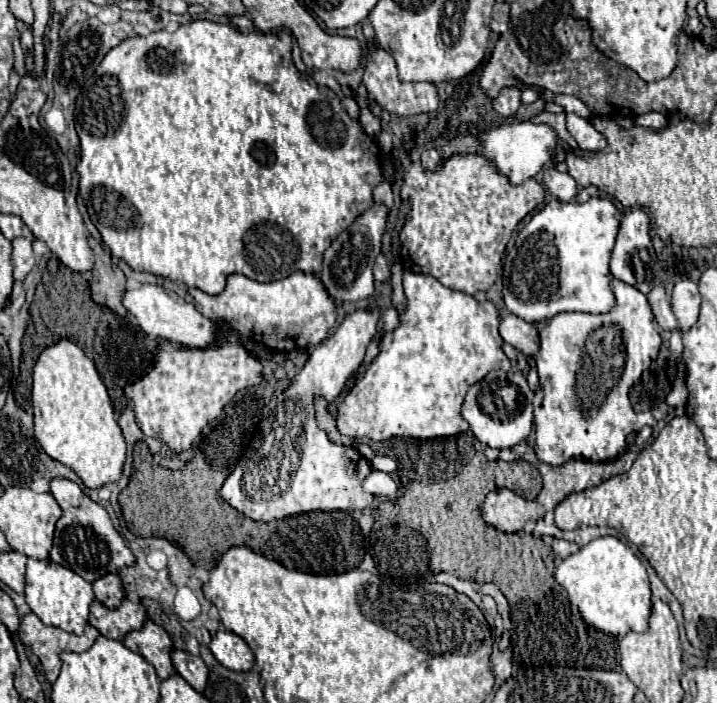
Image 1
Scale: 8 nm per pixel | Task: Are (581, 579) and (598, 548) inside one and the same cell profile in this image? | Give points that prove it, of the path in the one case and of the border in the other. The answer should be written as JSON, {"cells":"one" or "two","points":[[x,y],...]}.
{"cells":"one","points":[[586,556]]}

